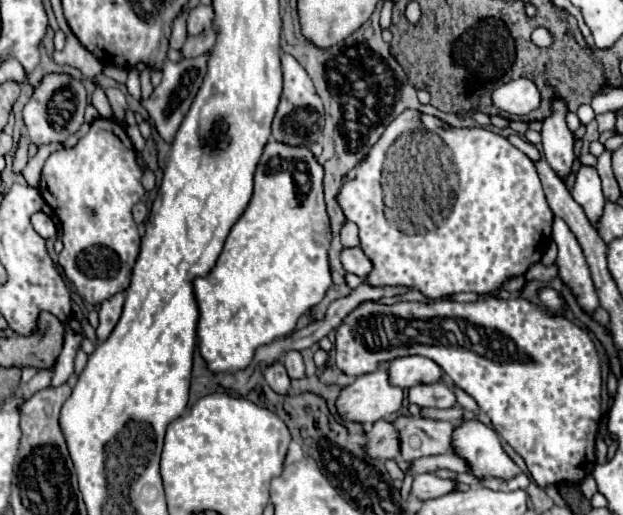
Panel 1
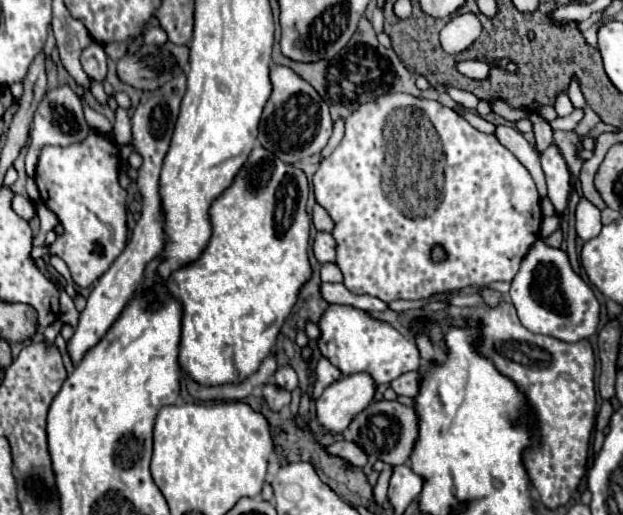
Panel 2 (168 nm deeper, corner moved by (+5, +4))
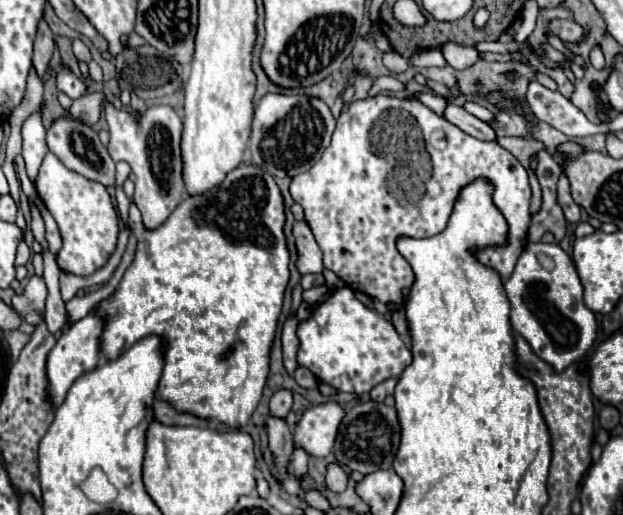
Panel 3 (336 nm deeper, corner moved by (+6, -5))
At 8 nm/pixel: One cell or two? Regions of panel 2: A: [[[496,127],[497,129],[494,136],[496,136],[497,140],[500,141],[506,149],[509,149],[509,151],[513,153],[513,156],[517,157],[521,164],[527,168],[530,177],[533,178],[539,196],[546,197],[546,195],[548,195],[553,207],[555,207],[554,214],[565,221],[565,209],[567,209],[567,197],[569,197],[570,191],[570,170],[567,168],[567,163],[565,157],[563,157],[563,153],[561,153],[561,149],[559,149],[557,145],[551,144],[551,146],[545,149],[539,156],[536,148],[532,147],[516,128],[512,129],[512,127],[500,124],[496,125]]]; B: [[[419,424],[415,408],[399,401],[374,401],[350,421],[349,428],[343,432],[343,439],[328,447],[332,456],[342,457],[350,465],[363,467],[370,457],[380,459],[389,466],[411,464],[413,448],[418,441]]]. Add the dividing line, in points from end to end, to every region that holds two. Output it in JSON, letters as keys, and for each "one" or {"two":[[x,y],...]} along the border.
{"A":{"two":[[540,156],[540,167],[544,172],[548,194]]},"B":{"two":[[343,437],[353,440],[369,457]]}}

